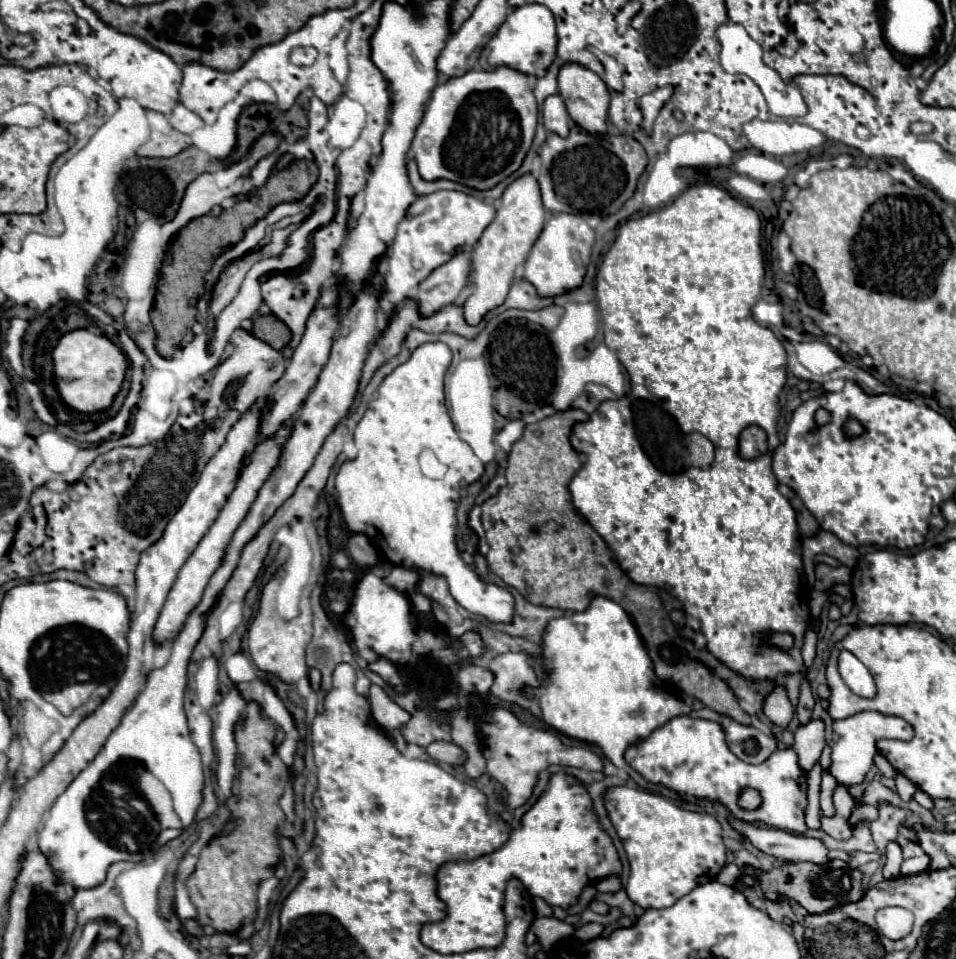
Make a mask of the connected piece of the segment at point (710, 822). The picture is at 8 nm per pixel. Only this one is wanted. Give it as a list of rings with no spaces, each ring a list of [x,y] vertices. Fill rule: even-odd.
[[[626,785],[610,789],[604,801],[630,861],[626,893],[642,909],[674,905],[694,887],[714,881],[726,865],[722,827],[716,817],[686,811],[660,795]]]

